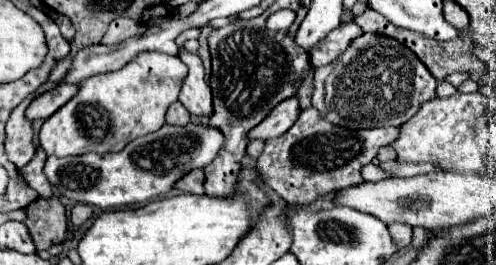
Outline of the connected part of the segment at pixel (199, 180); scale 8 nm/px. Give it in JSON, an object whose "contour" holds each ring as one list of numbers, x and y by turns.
{"contour":[[192,169,192,173,186,173,180,181,176,181,176,189,184,191,184,193,196,193,202,195,204,193,204,171,202,169]]}

